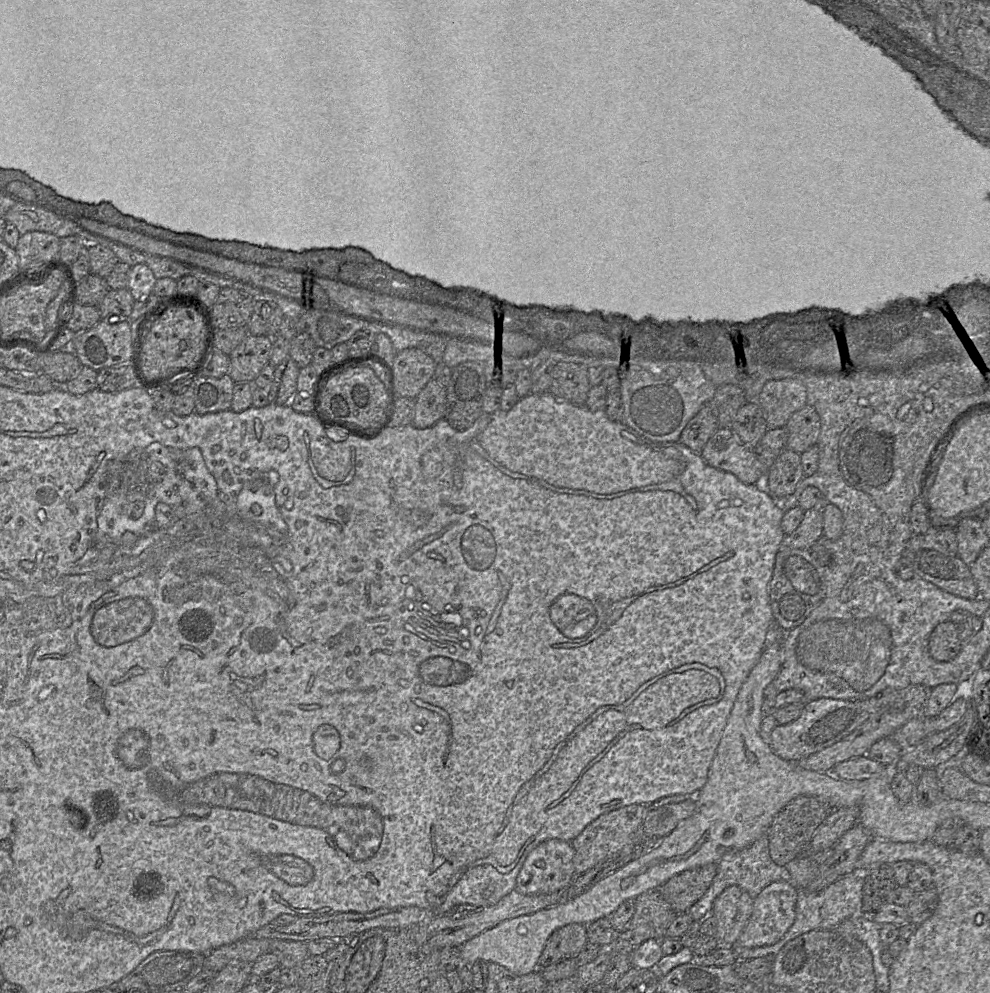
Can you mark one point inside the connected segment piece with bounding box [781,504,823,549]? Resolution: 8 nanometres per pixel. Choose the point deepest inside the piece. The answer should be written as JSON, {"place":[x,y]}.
{"place":[810,530]}

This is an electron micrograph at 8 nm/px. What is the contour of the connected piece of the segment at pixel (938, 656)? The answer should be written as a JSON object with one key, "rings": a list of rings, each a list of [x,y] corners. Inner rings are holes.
{"rings":[[[951,621],[938,624],[929,638],[929,653],[939,662],[955,658],[962,646],[963,641],[959,637],[957,624]]]}

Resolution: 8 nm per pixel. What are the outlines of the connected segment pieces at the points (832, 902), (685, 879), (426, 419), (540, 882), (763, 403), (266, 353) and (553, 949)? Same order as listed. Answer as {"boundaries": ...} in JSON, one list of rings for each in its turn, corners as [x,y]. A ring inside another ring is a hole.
{"boundaries":[[[[853,872],[838,878],[821,891],[808,892],[807,890],[799,890],[795,907],[796,918],[785,935],[778,942],[769,946],[753,948],[736,946],[738,960],[750,960],[763,957],[773,962],[783,946],[794,938],[812,930],[833,930],[842,921],[862,914],[861,906],[864,882],[863,873]]],[[[717,863],[685,870],[671,877],[658,890],[676,914],[686,913],[710,887],[717,873]]],[[[431,379],[415,400],[412,426],[424,429],[444,419],[446,390],[435,379]]],[[[548,839],[538,844],[527,855],[516,879],[516,890],[522,894],[550,894],[565,891],[574,879],[574,849],[570,842]]],[[[793,379],[768,381],[761,390],[756,402],[765,414],[769,429],[776,429],[785,427],[791,416],[807,405],[807,391],[801,382]]],[[[248,335],[229,354],[229,377],[235,383],[252,383],[269,364],[273,339]]],[[[571,923],[556,929],[547,939],[538,961],[538,970],[560,960],[577,959],[587,943],[587,924]]]]}

